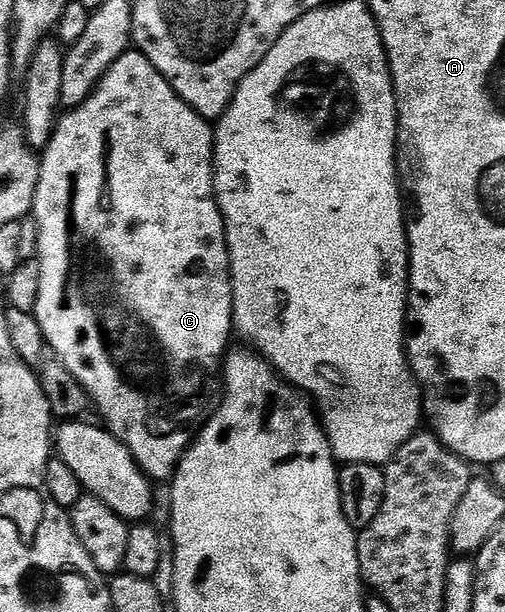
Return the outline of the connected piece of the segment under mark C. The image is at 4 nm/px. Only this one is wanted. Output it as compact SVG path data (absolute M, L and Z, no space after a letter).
M131 48L119 56L119 60L115 60L113 67L97 85L97 91L82 106L60 115L50 142L40 155L41 175L31 211L31 217L39 228L39 252L35 259L39 264L39 300L35 302L32 315L43 332L45 345L51 354L53 350L52 357L77 381L92 409L94 406L101 413L100 421L104 429L127 447L142 473L157 484L164 478L165 481L172 479L173 471L195 437L195 427L206 417L205 405L209 402L213 381L216 378L218 381L223 359L230 349L229 334L231 338L235 330L225 218L213 192L214 145L215 130L210 119L192 110L173 91L171 84L163 80L151 60L147 60L140 50Z

